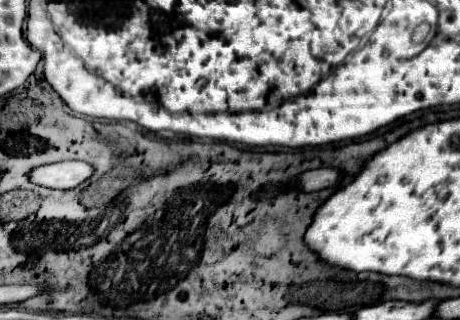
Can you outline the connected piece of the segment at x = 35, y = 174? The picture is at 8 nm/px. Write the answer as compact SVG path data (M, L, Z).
M63 161L31 169L29 181L51 189L71 189L93 175L93 167L85 161Z

